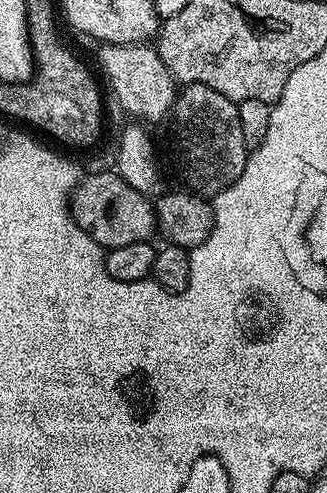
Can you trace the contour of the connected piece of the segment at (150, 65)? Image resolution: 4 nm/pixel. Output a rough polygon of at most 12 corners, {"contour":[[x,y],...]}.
{"contour":[[153,44],[98,53],[118,105],[139,122],[174,108],[176,82]]}

